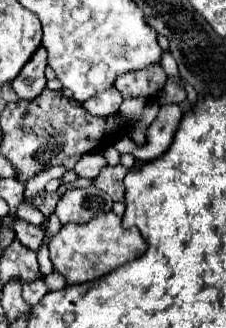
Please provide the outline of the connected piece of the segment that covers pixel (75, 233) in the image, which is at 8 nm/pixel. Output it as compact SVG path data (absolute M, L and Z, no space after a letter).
M108 212L104 216L96 216L96 220L90 220L88 224L62 226L60 232L52 236L48 248L54 270L66 278L68 286L72 286L104 278L126 262L138 258L146 250L146 244L136 228L122 228L120 218L114 212Z

